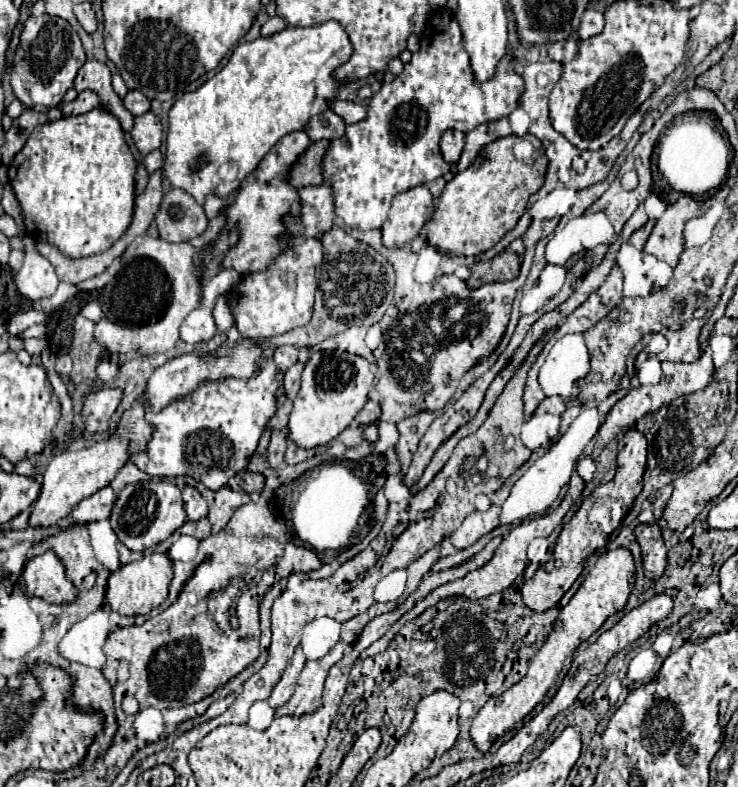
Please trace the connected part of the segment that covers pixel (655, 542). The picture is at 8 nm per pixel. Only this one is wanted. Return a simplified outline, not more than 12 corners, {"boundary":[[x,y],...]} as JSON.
{"boundary":[[638,524],[646,578],[666,568],[666,546],[658,524]]}

